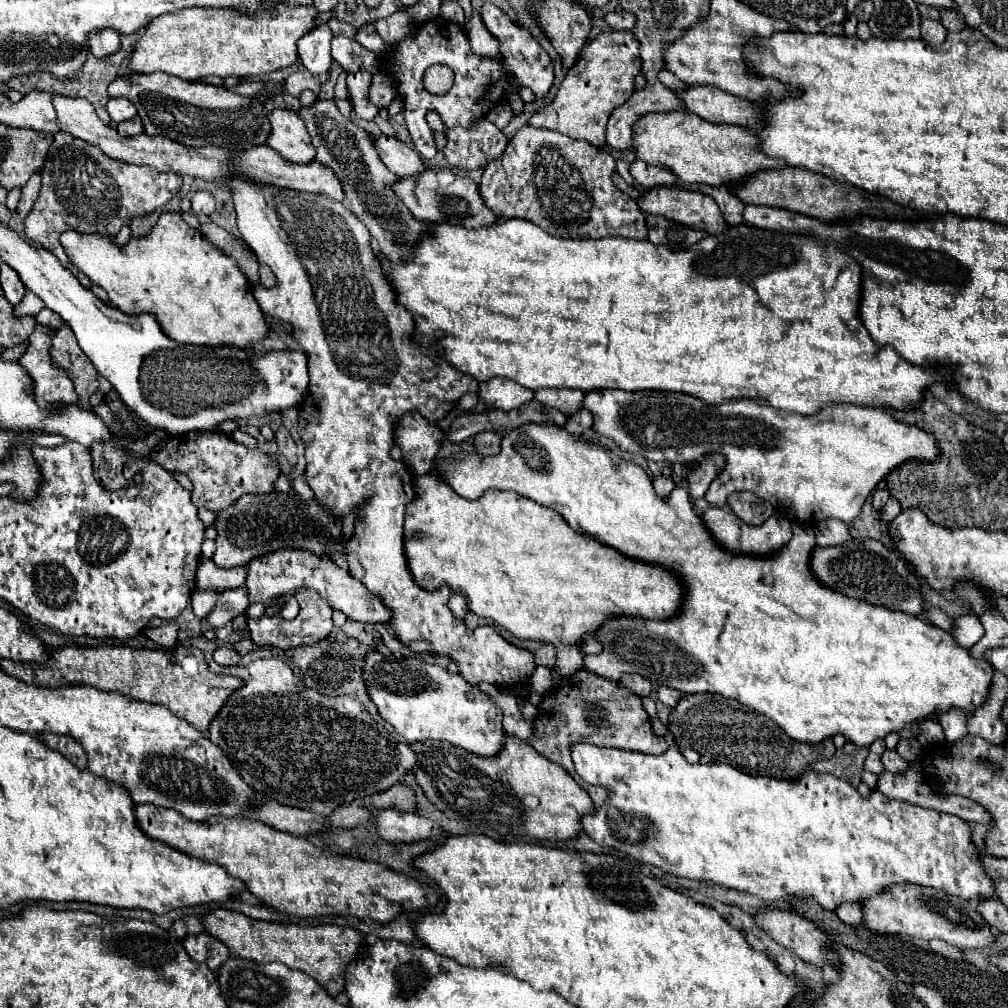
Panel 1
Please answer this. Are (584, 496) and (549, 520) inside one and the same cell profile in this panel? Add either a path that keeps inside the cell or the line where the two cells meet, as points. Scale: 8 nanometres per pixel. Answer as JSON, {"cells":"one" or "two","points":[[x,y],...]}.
{"cells":"two","points":[[519,495],[528,497],[545,507],[558,511],[559,515],[564,517],[564,522],[567,522],[576,532],[591,535],[594,538]]}

